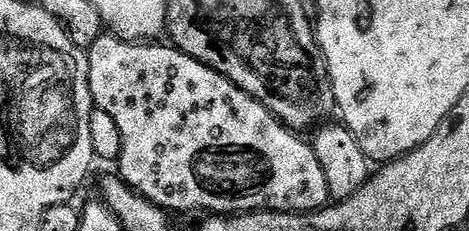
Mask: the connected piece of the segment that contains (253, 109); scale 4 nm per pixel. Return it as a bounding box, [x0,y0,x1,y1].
[86,33,329,215]

